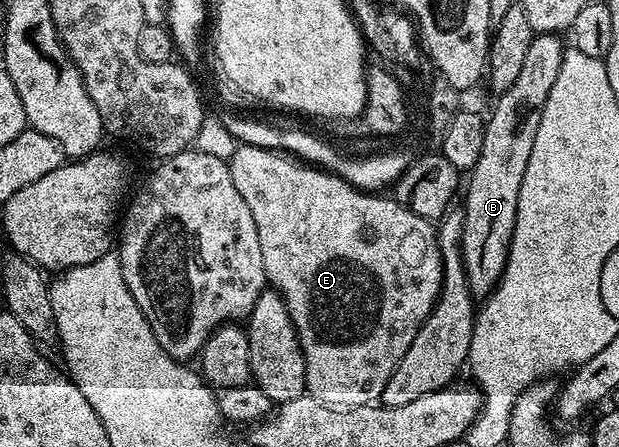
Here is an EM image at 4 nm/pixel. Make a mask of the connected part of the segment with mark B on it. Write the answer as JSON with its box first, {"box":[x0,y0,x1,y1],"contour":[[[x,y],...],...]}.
{"box":[462,34,564,299],"contour":[[[535,34],[531,46],[526,53],[524,64],[512,83],[508,92],[497,95],[498,103],[494,106],[490,118],[485,119],[486,131],[484,144],[480,148],[480,160],[468,171],[470,183],[465,183],[464,198],[464,232],[462,233],[462,263],[468,276],[470,293],[475,299],[485,299],[486,295],[494,293],[495,286],[502,278],[506,262],[510,259],[510,241],[516,224],[516,200],[520,196],[520,184],[524,184],[524,168],[528,168],[528,156],[532,156],[532,144],[536,141],[536,132],[540,128],[540,116],[544,104],[548,100],[548,92],[552,92],[552,84],[556,84],[556,76],[560,72],[564,43],[558,34]]]}

